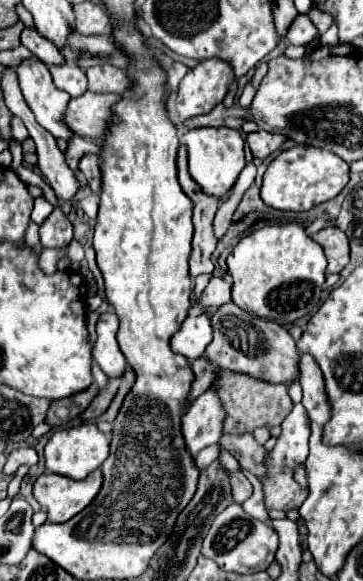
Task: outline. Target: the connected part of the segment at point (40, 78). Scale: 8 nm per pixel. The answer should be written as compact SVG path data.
M38 57L24 59L18 67L18 81L22 95L32 109L38 125L42 125L46 131L50 131L54 137L70 139L74 133L66 129L66 125L60 123L62 113L70 101L70 95L66 91L60 91L50 77L48 67Z

